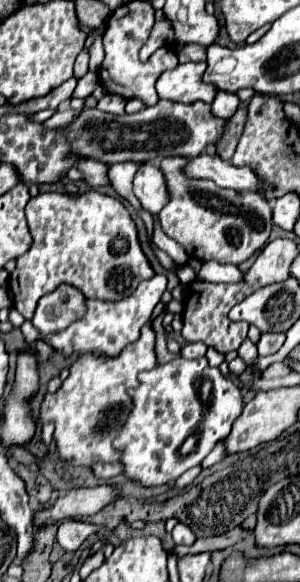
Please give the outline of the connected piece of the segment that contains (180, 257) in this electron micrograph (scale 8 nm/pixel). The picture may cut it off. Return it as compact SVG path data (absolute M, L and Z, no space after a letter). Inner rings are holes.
M153 217L153 235L152 241L162 249L162 251L166 251L176 263L186 263L190 257L186 255L186 251L184 251L184 247L178 243L178 241L174 241L174 239L170 239L164 231L162 231L160 220L158 217Z

